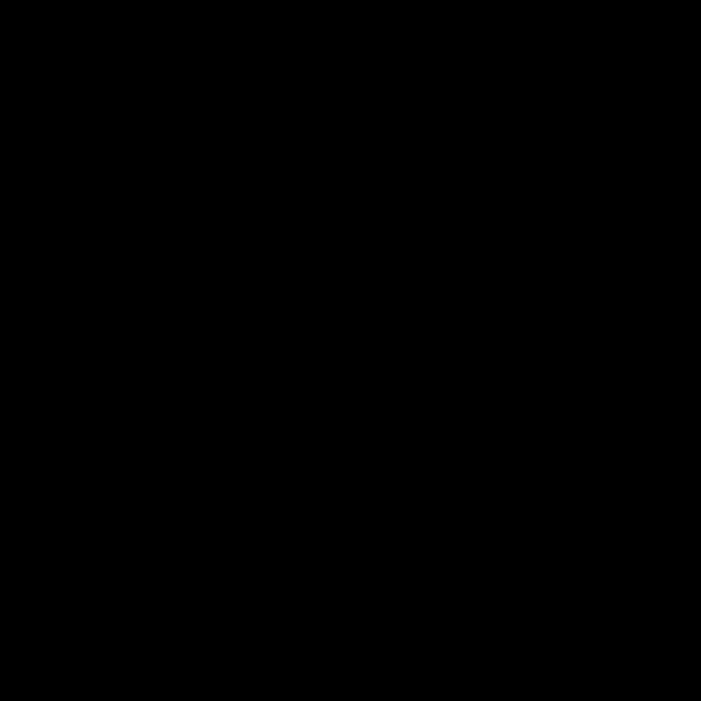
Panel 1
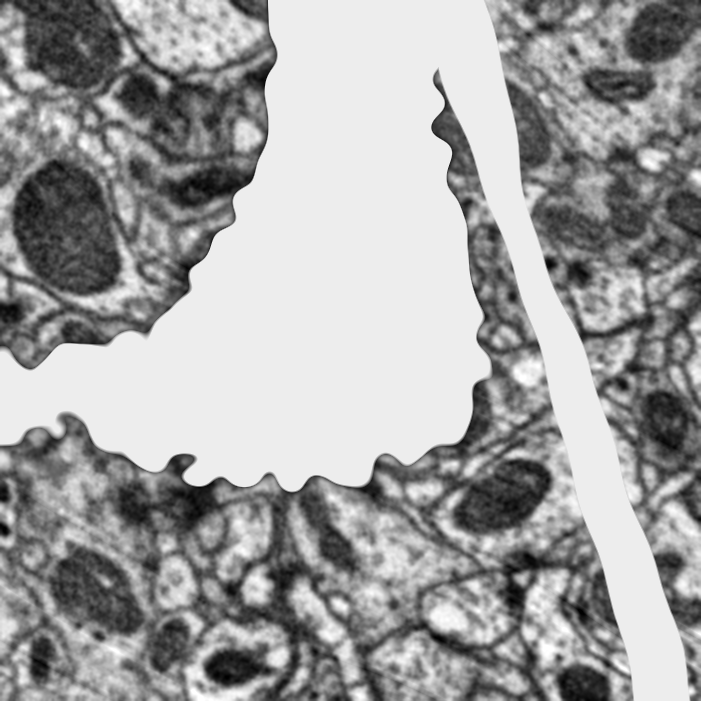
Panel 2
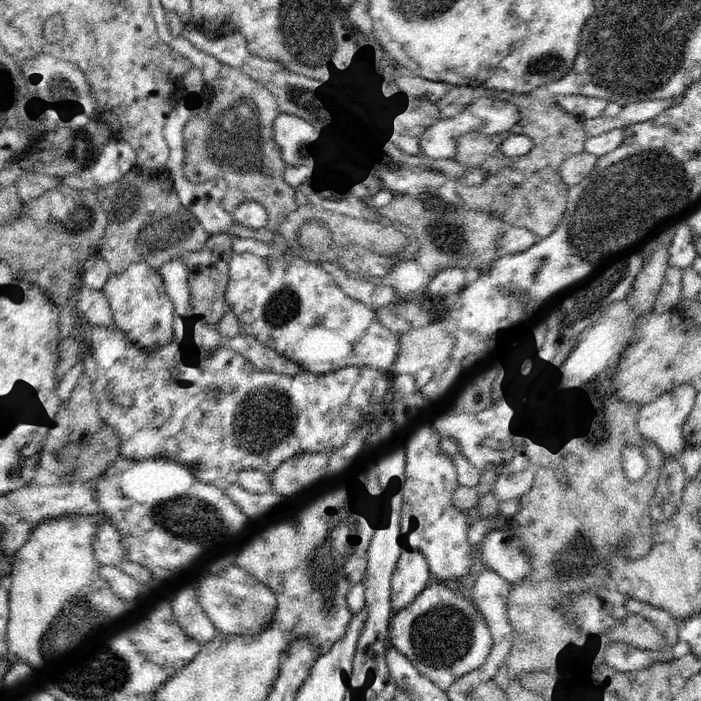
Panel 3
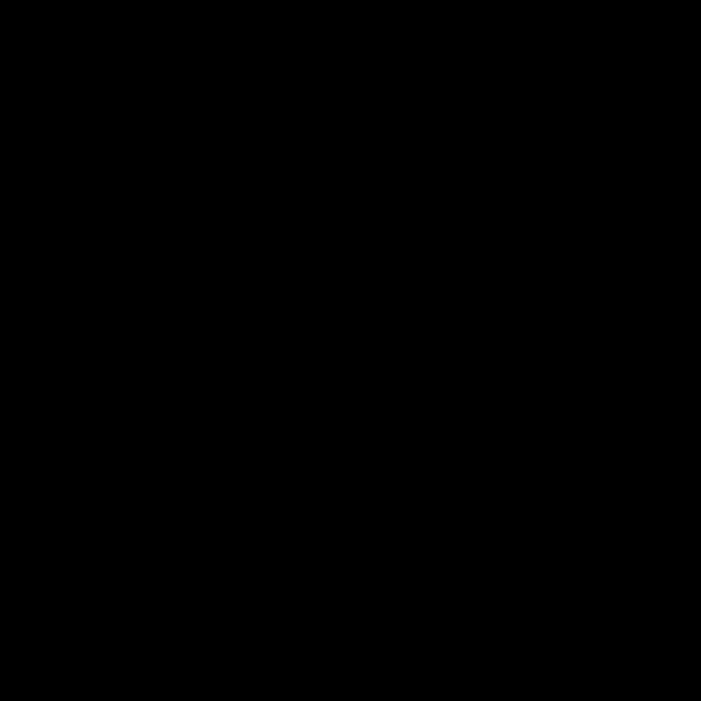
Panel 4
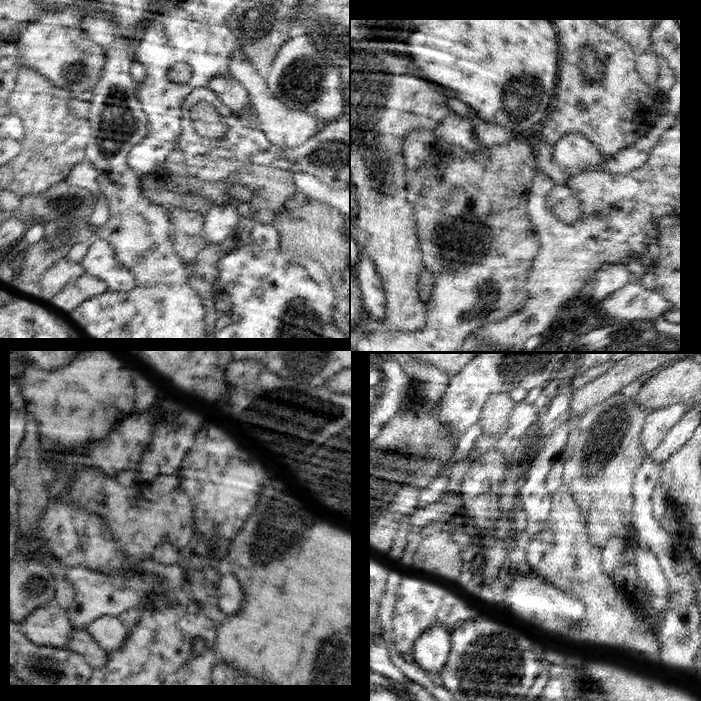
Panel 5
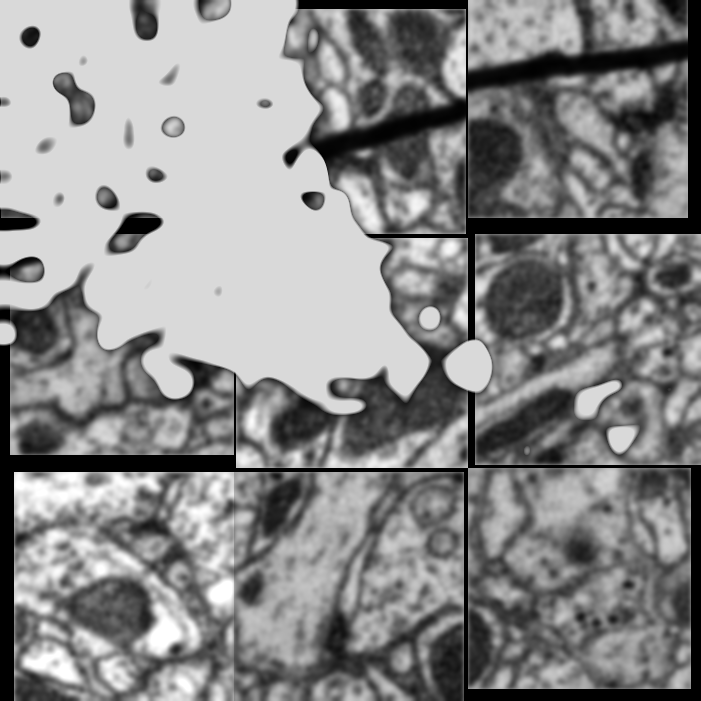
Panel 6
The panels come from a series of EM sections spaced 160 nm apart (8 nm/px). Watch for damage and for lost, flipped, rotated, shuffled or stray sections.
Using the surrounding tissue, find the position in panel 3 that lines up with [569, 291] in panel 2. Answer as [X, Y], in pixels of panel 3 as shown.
[171, 308]

